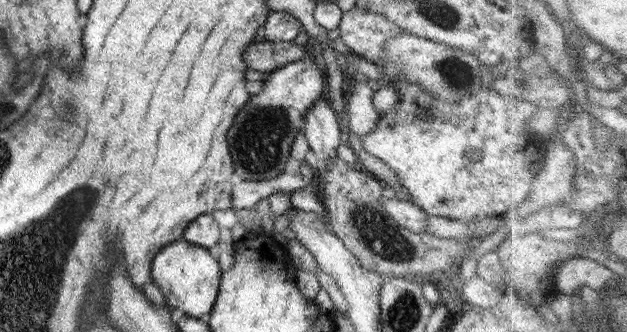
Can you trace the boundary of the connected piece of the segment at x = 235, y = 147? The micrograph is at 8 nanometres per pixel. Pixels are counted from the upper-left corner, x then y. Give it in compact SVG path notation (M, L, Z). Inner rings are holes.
M309 55L306 60L286 64L283 68L266 74L263 90L252 96L247 106L244 106L234 119L232 128L226 132L230 155L232 155L232 161L234 161L234 171L244 180L267 184L283 174L294 139L300 131L303 131L305 113L314 105L316 100L324 95L327 86L326 74L324 74L322 68L316 66L316 62Z

